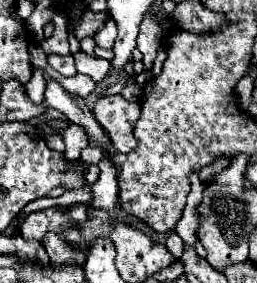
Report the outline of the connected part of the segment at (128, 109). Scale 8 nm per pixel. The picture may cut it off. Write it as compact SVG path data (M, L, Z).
M105 96L97 100L93 114L109 134L109 140L117 152L129 154L137 146L133 126L141 114L139 102L129 102L123 96Z

